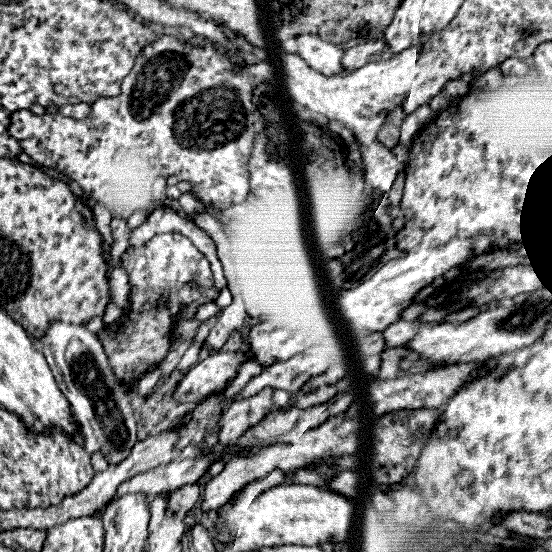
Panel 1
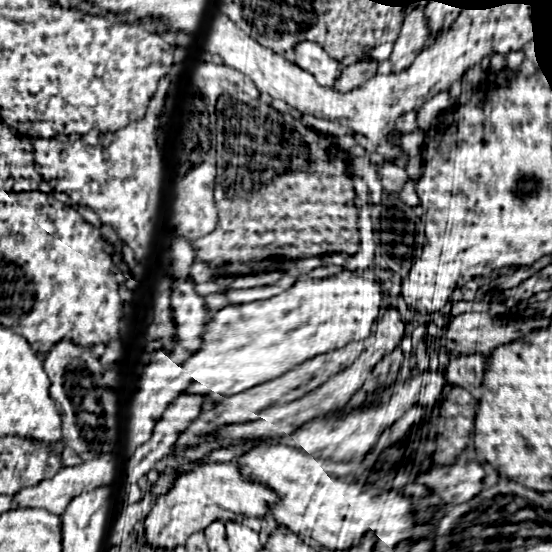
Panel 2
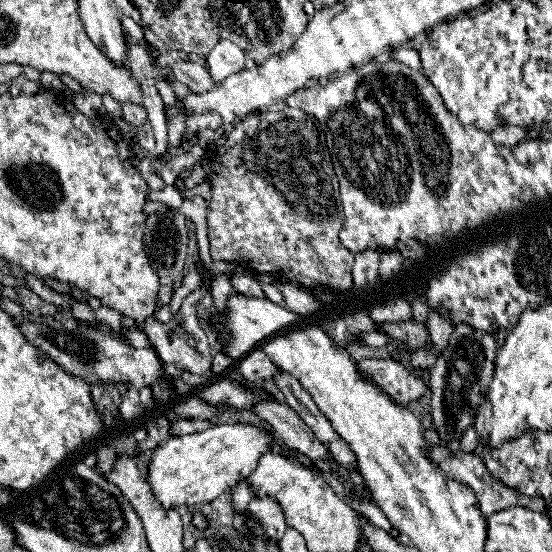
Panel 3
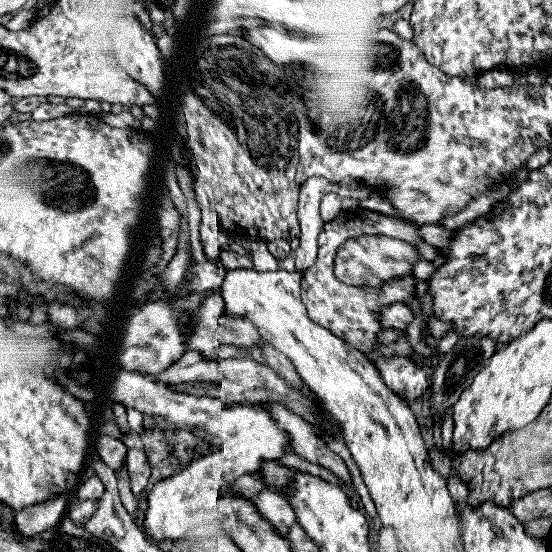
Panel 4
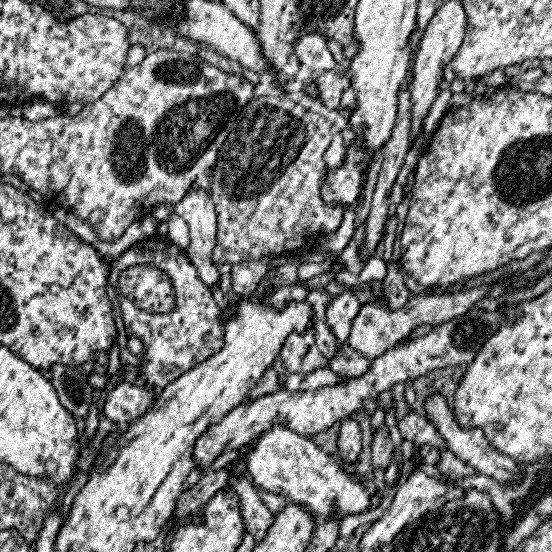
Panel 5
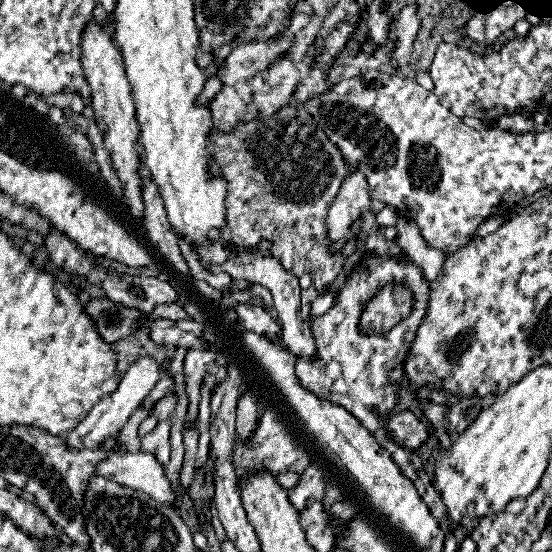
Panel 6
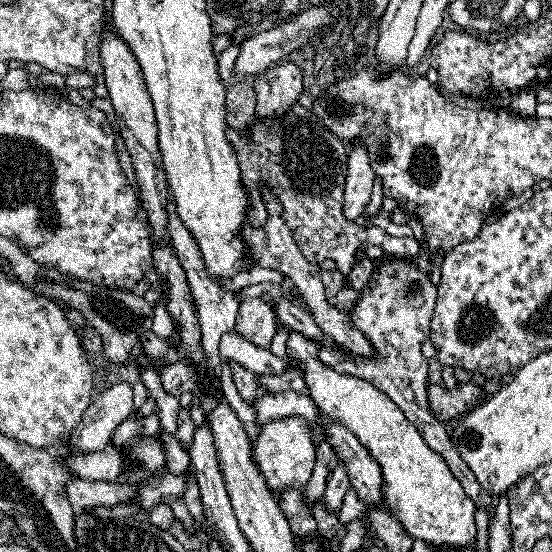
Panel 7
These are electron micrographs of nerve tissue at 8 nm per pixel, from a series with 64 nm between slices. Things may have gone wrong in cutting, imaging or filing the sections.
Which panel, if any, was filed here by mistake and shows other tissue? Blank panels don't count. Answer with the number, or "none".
none

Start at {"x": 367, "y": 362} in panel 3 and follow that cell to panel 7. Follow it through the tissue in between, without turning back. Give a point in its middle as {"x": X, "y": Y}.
{"x": 445, "y": 404}

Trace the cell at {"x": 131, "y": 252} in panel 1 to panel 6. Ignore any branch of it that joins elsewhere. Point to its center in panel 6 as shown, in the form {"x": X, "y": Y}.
{"x": 389, "y": 307}

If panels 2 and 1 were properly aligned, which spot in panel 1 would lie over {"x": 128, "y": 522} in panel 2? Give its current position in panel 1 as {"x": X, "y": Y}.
{"x": 187, "y": 524}

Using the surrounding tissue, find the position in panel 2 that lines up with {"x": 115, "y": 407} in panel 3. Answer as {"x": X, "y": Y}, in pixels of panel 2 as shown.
{"x": 460, "y": 382}

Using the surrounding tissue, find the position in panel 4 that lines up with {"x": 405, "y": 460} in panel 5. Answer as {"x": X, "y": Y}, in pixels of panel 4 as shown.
{"x": 119, "y": 484}

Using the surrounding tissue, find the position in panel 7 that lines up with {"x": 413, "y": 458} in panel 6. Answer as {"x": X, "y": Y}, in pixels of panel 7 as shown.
{"x": 441, "y": 431}

